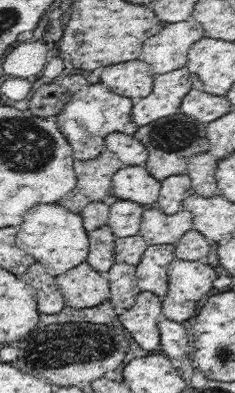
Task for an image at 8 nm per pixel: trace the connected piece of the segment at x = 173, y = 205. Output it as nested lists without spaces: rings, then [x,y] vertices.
[[[187,174],[170,176],[161,180],[158,200],[150,206],[173,215],[182,210],[183,202],[190,194],[192,194],[191,178]]]

